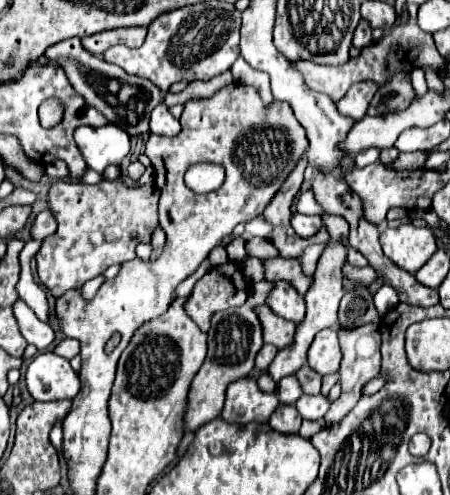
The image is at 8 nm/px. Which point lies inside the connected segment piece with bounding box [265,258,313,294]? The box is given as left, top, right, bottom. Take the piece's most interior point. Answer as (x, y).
(275, 268)

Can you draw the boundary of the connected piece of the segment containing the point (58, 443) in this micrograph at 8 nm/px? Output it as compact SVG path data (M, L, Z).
M59 421L55 424L55 428L51 430L51 444L57 452L63 454L63 430L62 430L62 421Z

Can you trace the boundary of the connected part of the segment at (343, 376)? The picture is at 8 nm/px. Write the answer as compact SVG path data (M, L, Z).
M375 322L357 326L357 330L341 330L339 328L339 342L341 342L341 350L343 350L343 362L339 368L339 380L341 380L343 390L341 390L341 396L335 402L331 402L331 408L325 414L327 424L339 422L347 412L353 410L353 406L361 398L361 390L363 390L365 382L375 378L379 374L379 366L381 366L381 352L379 352L381 334L379 334L379 326Z

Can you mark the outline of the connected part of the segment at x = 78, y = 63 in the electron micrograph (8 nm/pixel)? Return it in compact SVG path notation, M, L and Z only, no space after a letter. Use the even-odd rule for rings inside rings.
M67 38L49 46L45 58L65 70L75 92L81 94L89 106L97 108L107 122L115 122L115 126L121 126L129 136L149 132L149 114L163 100L163 92L153 82L127 74L119 66L105 62L101 56L87 52L79 38Z

